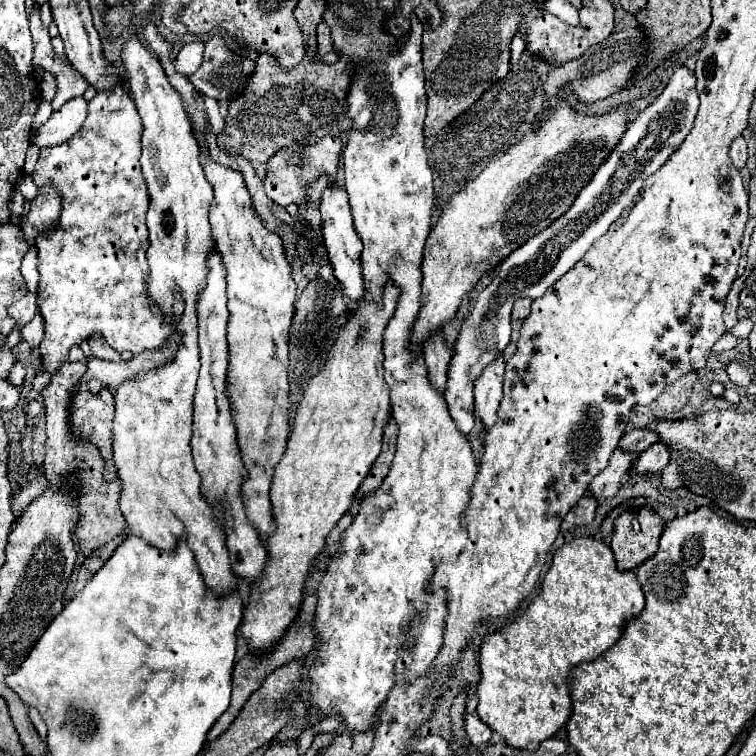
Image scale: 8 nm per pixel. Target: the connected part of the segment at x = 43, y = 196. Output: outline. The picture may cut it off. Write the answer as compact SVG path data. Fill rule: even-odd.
M42 187L36 195L36 199L30 203L30 213L24 217L20 223L20 229L26 235L26 241L34 245L34 239L42 233L48 231L58 219L62 211L62 201L56 193L54 187Z

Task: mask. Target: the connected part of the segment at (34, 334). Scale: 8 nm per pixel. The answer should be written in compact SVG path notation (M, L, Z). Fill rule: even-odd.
M36 313L34 319L30 323L26 323L20 333L28 341L30 347L38 347L40 341L42 341L42 337L44 337L44 319L42 319L42 315Z

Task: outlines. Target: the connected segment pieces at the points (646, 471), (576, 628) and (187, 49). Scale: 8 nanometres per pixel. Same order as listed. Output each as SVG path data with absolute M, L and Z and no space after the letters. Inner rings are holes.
M654 443L652 447L648 447L642 455L636 457L634 465L632 465L632 475L652 475L652 473L660 473L666 463L670 459L670 449L664 443Z
M580 537L580 539L574 539L572 543L568 545L562 545L556 553L554 553L554 559L552 559L552 567L548 569L548 573L544 575L544 581L542 581L542 591L540 595L530 603L530 607L512 623L508 623L506 627L502 627L500 631L484 637L484 643L480 647L480 671L482 671L482 679L476 687L476 693L478 693L478 717L492 729L496 731L500 737L504 737L506 745L514 747L514 749L524 749L524 751L530 751L534 753L540 743L544 739L550 739L554 737L570 719L572 715L572 699L570 699L570 683L568 683L568 677L570 677L570 669L580 665L582 661L592 661L596 659L598 655L602 655L606 649L610 649L622 635L626 623L640 615L640 611L644 609L644 593L640 589L640 583L636 579L636 573L634 571L618 571L616 569L616 563L614 563L614 555L612 555L612 549L602 543L602 541L594 541L590 537Z
M194 41L194 43L184 45L180 49L180 53L176 55L176 61L174 61L176 71L186 75L186 77L192 75L200 67L200 63L202 63L202 49L204 49L202 41Z

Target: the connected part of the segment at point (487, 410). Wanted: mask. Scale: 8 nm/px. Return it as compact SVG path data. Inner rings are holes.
M502 355L492 361L482 375L474 383L474 413L482 421L484 429L490 431L490 427L496 423L496 411L502 401L502 379L504 379L504 359Z

